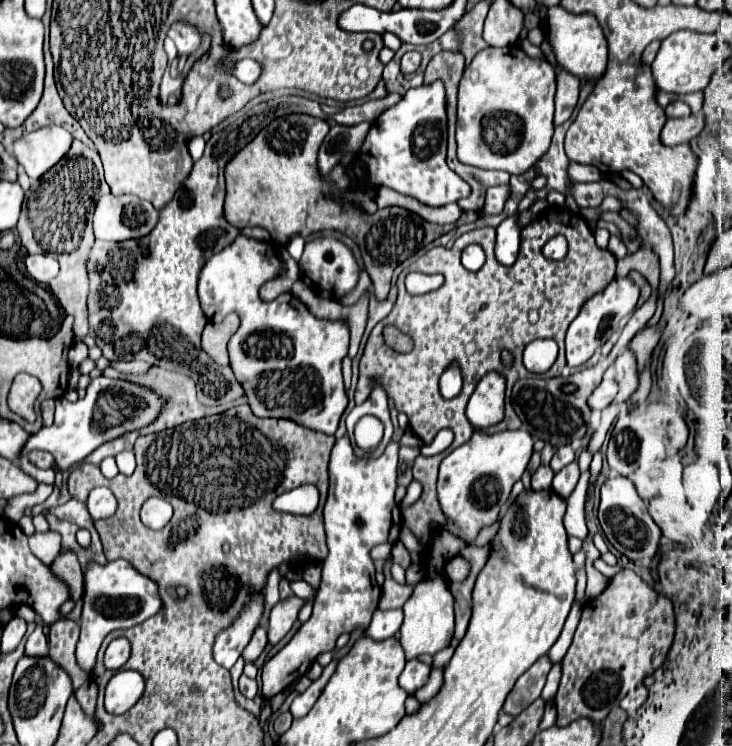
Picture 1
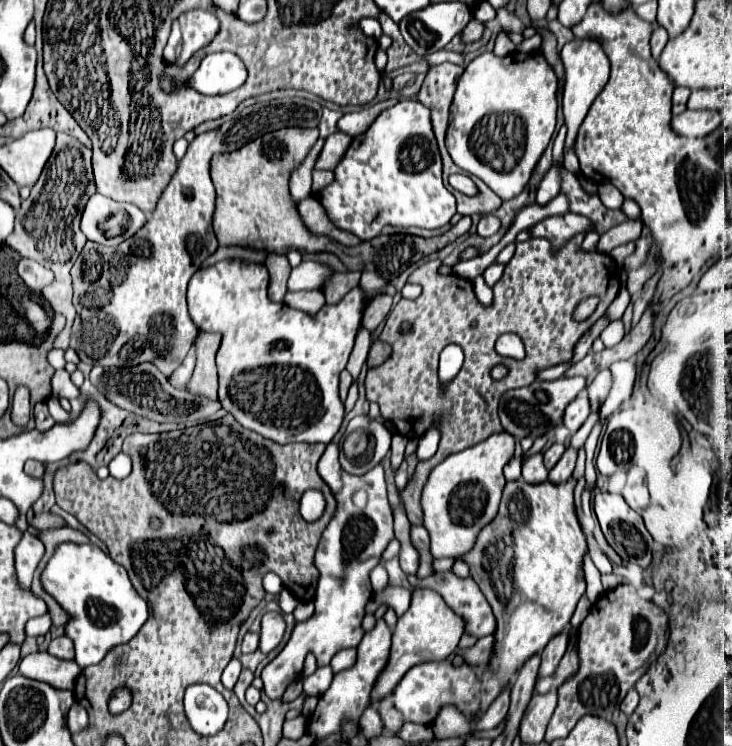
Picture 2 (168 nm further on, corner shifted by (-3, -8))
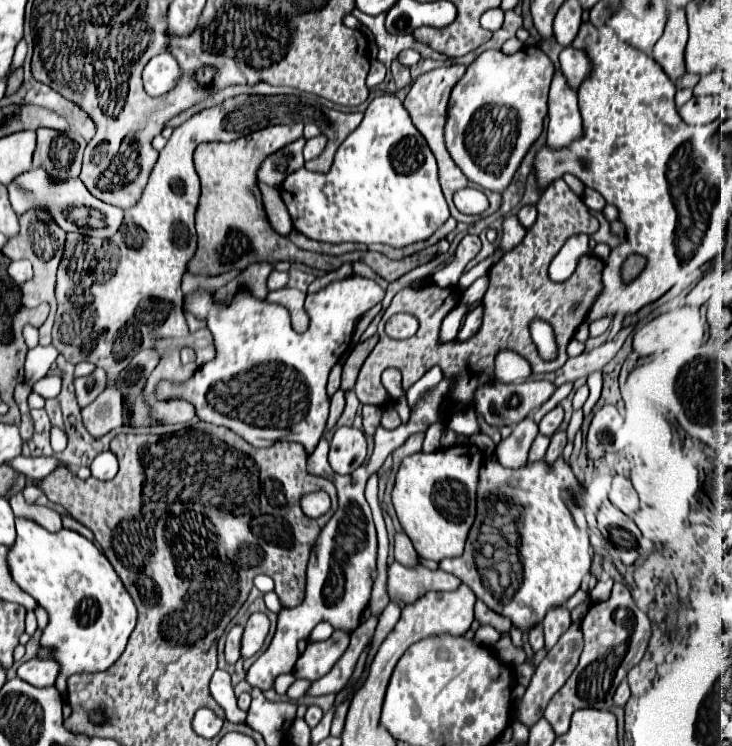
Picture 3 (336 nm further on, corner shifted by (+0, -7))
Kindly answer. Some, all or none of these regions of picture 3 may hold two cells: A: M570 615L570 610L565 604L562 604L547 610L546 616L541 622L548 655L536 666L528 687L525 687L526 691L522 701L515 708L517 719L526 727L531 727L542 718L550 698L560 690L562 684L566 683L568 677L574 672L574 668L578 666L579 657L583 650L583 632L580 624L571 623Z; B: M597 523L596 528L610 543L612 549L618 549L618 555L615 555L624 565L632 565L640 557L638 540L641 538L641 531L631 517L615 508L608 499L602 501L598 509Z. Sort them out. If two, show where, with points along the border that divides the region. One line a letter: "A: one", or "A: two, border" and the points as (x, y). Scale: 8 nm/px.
A: two, border (571, 623), (558, 637), (547, 650)
B: one

